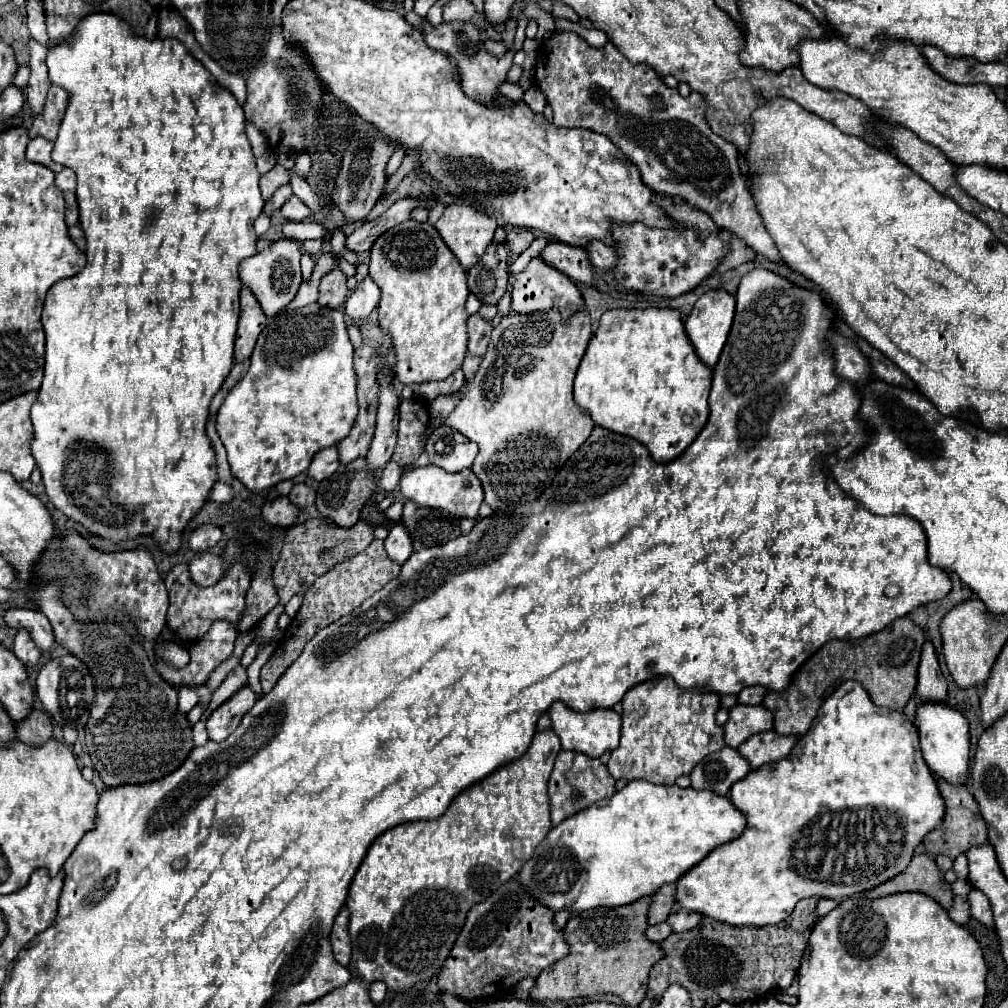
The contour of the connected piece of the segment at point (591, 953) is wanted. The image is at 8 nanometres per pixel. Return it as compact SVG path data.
M641 897L629 905L613 909L601 907L573 915L563 929L569 953L553 963L551 969L539 973L531 989L531 1001L549 1003L577 997L615 995L623 999L627 1007L637 1007L647 991L649 969L663 955L657 943L645 939L649 903L651 897Z

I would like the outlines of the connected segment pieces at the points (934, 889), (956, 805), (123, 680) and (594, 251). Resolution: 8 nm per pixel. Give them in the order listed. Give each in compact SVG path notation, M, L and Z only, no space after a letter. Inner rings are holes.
M915 853L903 873L895 875L895 879L889 879L887 883L881 883L879 887L873 887L871 891L865 891L863 897L877 899L903 891L917 891L927 897L933 897L943 909L951 907L953 901L949 883L943 879L943 873L937 869L935 861L925 853Z
M937 777L937 787L945 801L945 817L943 817L943 823L935 831L929 831L925 835L923 845L931 855L947 855L947 857L955 859L957 855L965 853L971 845L981 845L987 841L987 825L979 813L979 805L975 803L971 789L965 783L953 785L949 781Z
M57 587L39 589L31 593L31 599L39 603L43 615L49 619L57 643L67 647L73 655L77 655L83 663L87 663L91 675L95 677L97 695L91 707L91 719L85 727L85 747L103 783L107 787L117 787L125 783L147 783L175 771L193 749L191 725L177 707L177 691L155 673L145 649L139 643L131 641L121 627L115 625L91 627L91 625L75 623L73 615L63 607Z
M591 243L587 247L587 255L591 259L591 263L601 269L601 271L611 271L615 269L615 263L617 263L617 255L613 251L613 247L607 247L605 243Z

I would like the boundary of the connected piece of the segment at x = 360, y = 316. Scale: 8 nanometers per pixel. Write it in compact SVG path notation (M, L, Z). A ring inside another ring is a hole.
M365 277L359 283L359 287L349 295L345 303L345 315L353 317L355 325L359 325L371 315L377 303L379 303L379 287L373 283L373 279Z

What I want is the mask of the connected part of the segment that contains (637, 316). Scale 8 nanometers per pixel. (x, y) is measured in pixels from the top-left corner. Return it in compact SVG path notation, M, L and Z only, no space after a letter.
M611 309L605 311L583 361L577 369L573 384L573 395L581 411L589 413L595 425L617 431L643 443L657 463L677 459L699 435L709 419L709 389L711 369L699 363L677 309Z

